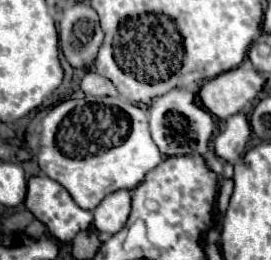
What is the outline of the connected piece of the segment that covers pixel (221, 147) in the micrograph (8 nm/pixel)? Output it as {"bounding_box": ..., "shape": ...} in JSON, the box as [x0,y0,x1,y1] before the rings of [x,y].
{"bounding_box":[213,111,251,165],"shape":[[[245,111],[237,113],[237,117],[229,117],[225,131],[221,131],[213,139],[215,155],[221,161],[227,161],[227,163],[235,165],[235,161],[241,157],[241,153],[247,147],[249,135],[251,135],[251,129],[249,129],[249,121],[245,117]]]}

